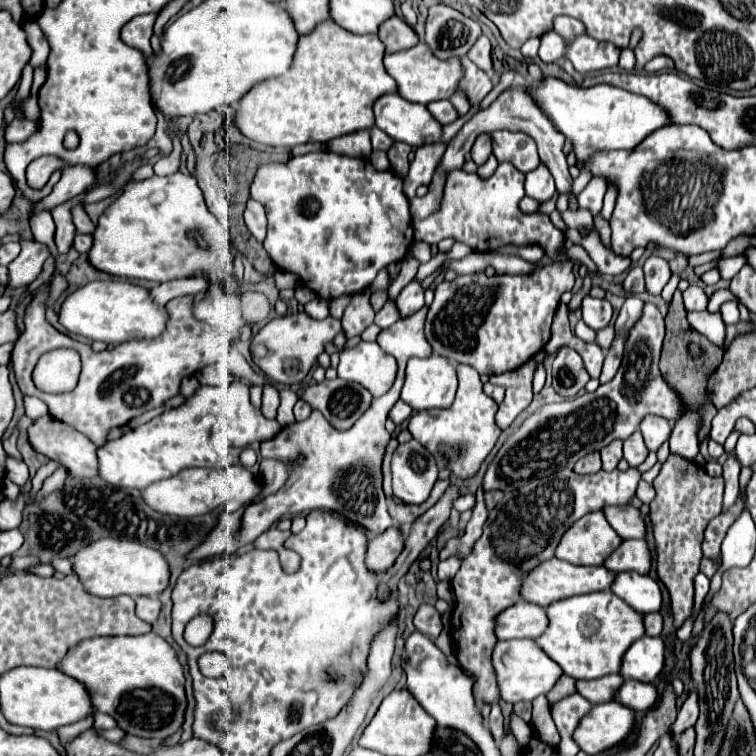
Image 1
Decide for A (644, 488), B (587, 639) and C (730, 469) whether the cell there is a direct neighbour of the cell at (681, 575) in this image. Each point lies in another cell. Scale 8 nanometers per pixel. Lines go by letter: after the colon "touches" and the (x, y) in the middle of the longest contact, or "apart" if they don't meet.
A: touches (655, 493)
B: apart
C: touches (723, 492)

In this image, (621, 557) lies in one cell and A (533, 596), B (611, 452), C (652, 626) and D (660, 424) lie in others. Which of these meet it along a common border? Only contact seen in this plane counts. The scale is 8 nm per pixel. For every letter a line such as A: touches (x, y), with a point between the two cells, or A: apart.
A: touches (607, 569)
B: apart
C: apart
D: apart

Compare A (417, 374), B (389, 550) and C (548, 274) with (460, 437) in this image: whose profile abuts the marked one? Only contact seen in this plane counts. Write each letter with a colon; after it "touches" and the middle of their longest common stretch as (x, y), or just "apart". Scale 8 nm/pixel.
A: touches (453, 398)
B: apart
C: touches (470, 366)

